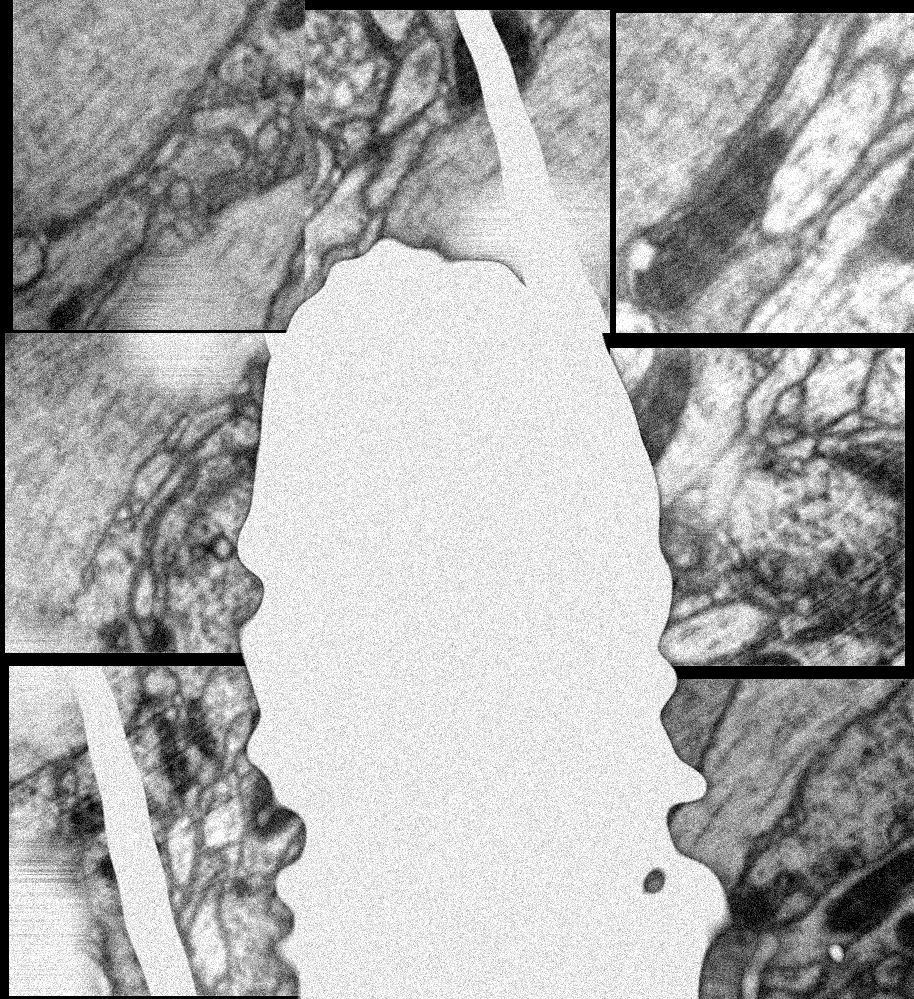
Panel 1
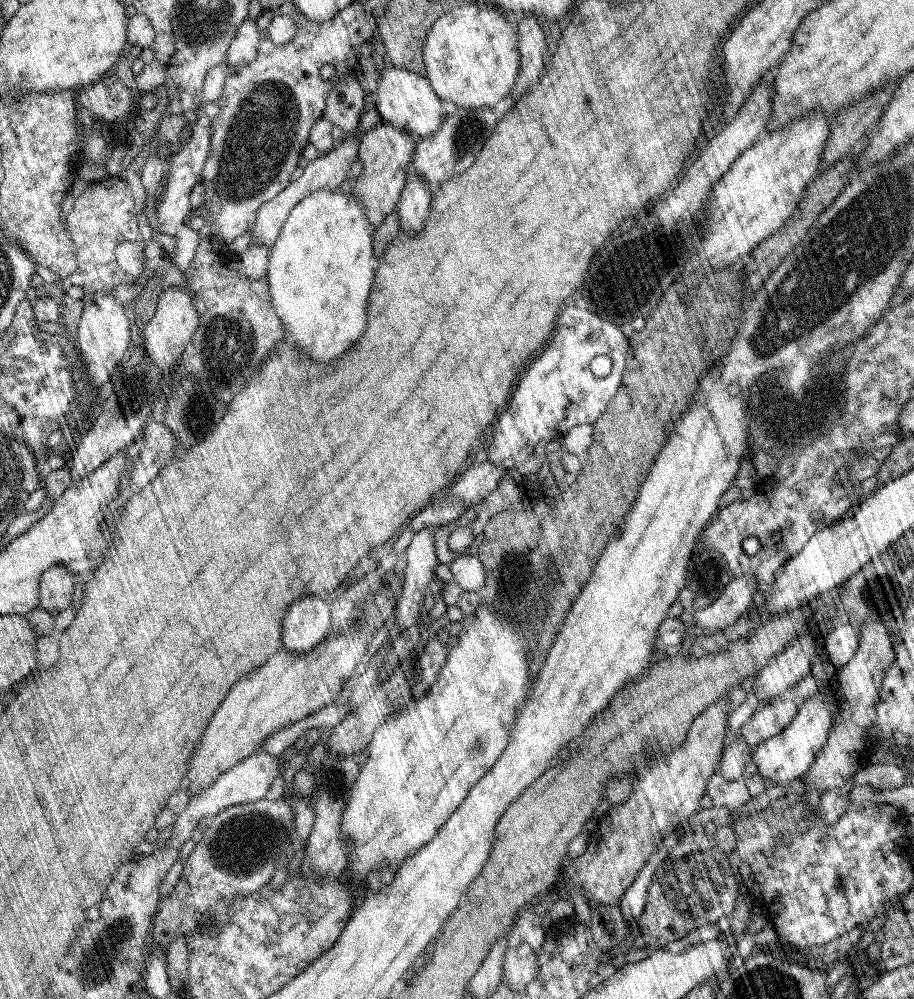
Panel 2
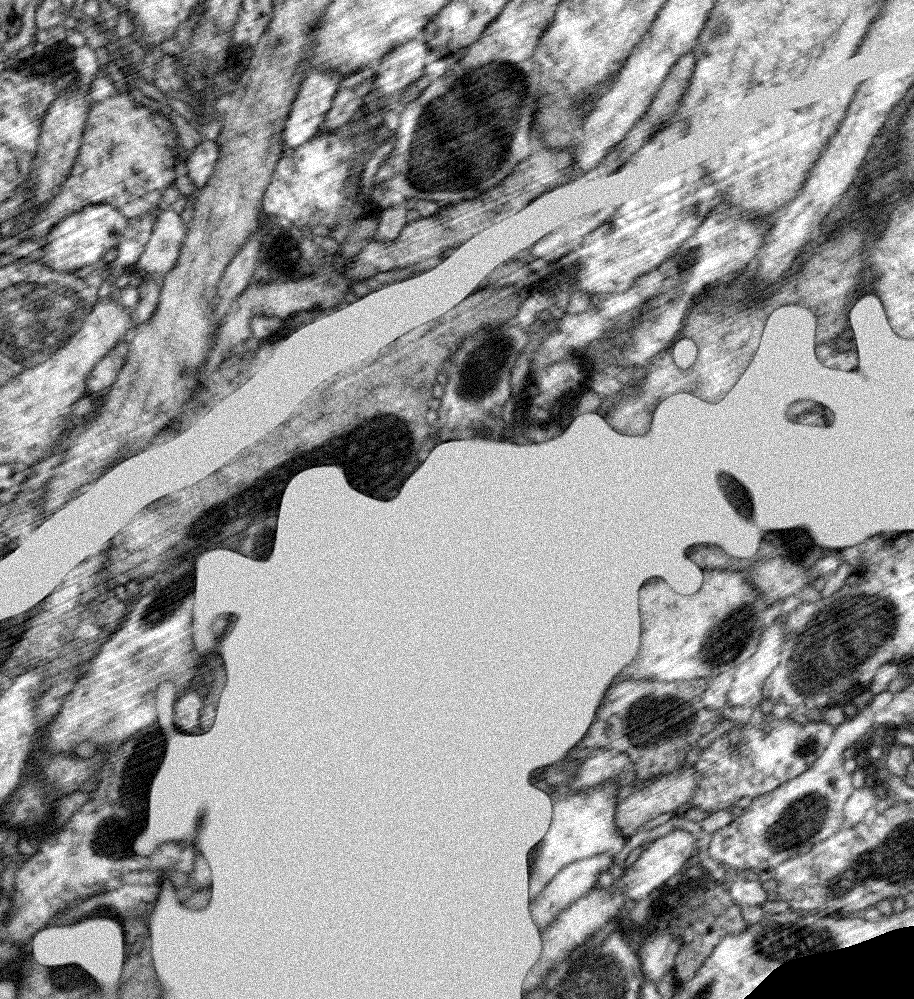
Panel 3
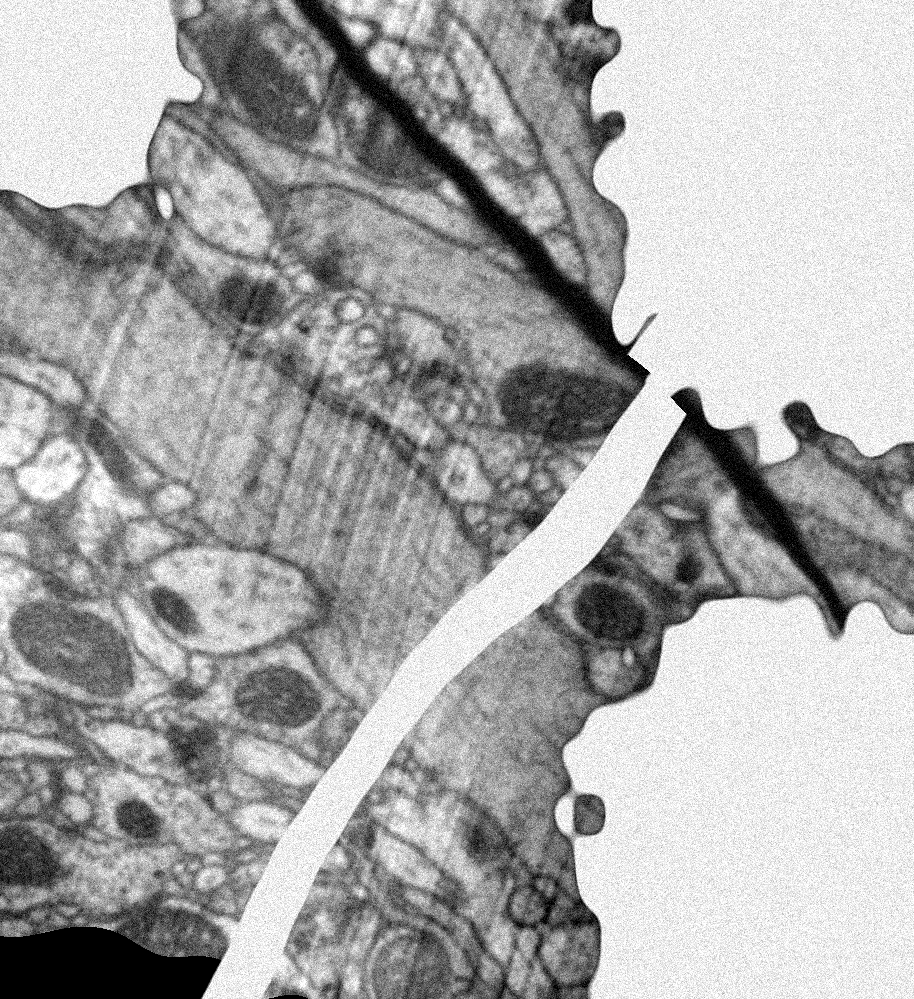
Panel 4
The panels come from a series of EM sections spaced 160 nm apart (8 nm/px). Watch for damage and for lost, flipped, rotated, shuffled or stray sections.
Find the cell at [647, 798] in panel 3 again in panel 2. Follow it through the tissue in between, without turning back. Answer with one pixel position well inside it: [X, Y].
[166, 336]

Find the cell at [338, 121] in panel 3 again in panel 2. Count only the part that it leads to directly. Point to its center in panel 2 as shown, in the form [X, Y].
[910, 454]

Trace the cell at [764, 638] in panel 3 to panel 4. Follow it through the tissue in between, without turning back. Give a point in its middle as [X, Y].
[164, 652]

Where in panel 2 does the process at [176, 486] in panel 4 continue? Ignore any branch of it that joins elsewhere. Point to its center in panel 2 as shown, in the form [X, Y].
[414, 202]

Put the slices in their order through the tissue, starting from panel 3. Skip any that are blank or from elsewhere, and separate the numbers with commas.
3, 4, 2, 1

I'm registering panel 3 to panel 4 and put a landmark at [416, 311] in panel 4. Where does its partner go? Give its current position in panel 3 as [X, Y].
[485, 360]

